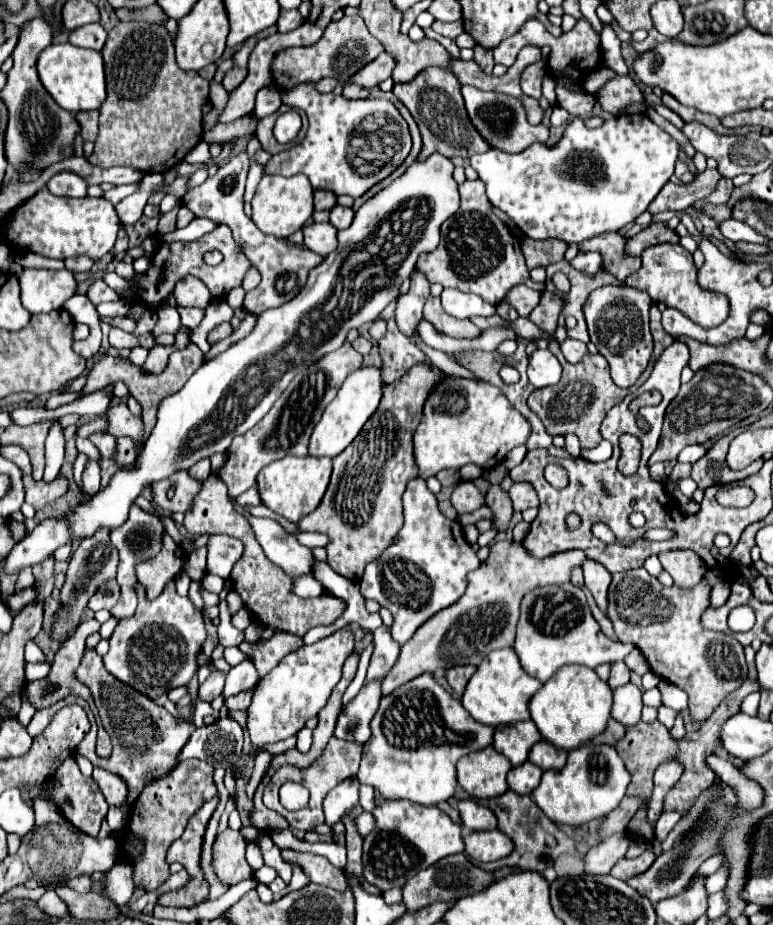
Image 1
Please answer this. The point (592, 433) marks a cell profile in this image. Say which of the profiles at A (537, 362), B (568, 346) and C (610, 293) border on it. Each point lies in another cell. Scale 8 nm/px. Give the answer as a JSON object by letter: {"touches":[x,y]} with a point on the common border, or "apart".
{"A":{"touches":[561,371]},"B":{"touches":[567,360]},"C":{"touches":[610,373]}}

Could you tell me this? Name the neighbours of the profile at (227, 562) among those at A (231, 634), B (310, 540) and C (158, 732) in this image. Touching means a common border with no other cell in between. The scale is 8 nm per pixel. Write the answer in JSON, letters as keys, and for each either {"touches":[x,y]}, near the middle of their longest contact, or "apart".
{"A":"apart","B":"apart","C":"apart"}

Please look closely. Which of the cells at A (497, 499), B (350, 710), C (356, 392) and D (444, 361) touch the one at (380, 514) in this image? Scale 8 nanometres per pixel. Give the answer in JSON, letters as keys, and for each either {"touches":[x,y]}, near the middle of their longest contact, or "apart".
{"A":"apart","B":"apart","C":{"touches":[364,424]},"D":{"touches":[436,367]}}

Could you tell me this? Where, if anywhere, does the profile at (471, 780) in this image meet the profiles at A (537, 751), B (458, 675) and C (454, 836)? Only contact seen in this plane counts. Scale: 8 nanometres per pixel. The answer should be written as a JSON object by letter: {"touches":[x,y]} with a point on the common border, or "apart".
{"A":"apart","B":"apart","C":"apart"}

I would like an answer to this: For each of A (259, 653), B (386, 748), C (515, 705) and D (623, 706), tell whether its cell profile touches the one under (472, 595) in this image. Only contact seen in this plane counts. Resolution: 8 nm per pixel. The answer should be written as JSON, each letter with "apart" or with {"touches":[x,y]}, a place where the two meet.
{"A":"apart","B":{"touches":[409,680]},"C":{"touches":[494,650]},"D":"apart"}

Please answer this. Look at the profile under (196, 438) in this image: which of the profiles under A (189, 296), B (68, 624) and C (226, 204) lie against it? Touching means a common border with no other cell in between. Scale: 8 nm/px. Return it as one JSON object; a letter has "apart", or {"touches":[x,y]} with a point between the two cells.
{"A":"apart","B":{"touches":[95,533]},"C":{"touches":[296,294]}}

